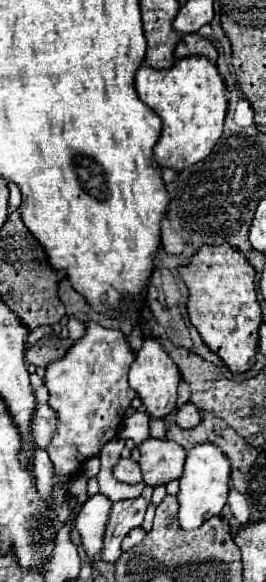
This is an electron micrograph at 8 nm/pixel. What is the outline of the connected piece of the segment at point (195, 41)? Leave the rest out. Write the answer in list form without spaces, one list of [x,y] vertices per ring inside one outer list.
[[[184,34],[174,50],[174,56],[176,58],[184,58],[184,56],[190,56],[190,54],[200,54],[200,56],[206,56],[208,60],[216,60],[218,52],[214,48],[214,44],[206,38],[202,38],[200,34]]]

